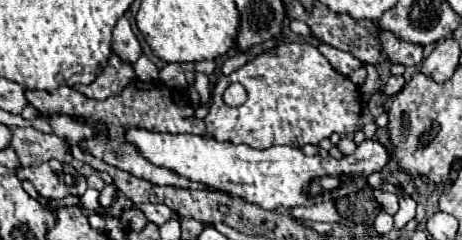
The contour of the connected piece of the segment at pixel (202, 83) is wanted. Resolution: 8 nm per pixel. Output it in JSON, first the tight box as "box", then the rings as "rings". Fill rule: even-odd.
{"box":[195,72,211,104],"rings":[[[195,72],[195,76],[197,76],[197,80],[195,80],[195,92],[199,94],[199,100],[201,100],[201,104],[209,104],[209,96],[211,96],[211,88],[209,88],[209,78],[205,76],[205,74],[201,74],[201,72]]]}

